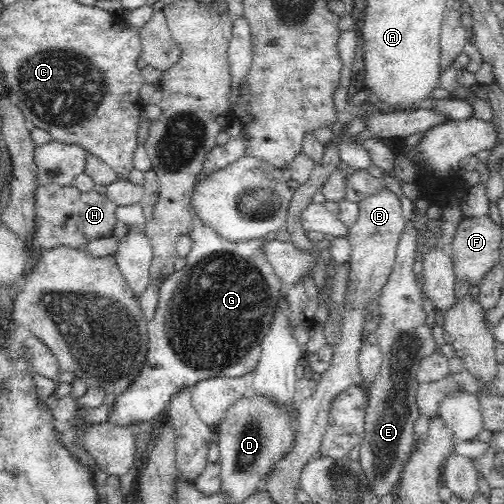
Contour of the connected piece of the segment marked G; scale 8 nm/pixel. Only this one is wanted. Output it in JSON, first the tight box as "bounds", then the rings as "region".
{"bounds":[109,135,286,427],"region":[[[245,135],[239,138],[229,139],[226,144],[214,146],[202,162],[202,168],[196,174],[196,180],[192,189],[188,192],[191,204],[189,214],[192,222],[190,238],[192,250],[185,256],[185,265],[180,270],[172,272],[168,278],[162,280],[159,286],[159,296],[156,309],[152,318],[148,320],[149,341],[146,362],[142,365],[134,382],[115,400],[112,410],[109,412],[109,420],[122,426],[130,427],[136,422],[150,422],[159,419],[163,415],[170,398],[182,390],[192,387],[196,382],[204,378],[216,378],[216,376],[238,376],[249,378],[246,372],[246,356],[252,352],[252,370],[256,368],[261,356],[261,340],[271,327],[277,304],[286,290],[282,279],[275,273],[273,266],[268,262],[264,251],[260,246],[264,240],[274,239],[270,234],[259,239],[249,241],[230,242],[220,236],[215,230],[206,226],[198,217],[194,209],[193,194],[195,188],[202,179],[208,178],[214,171],[226,168],[234,161],[245,156]]]}

